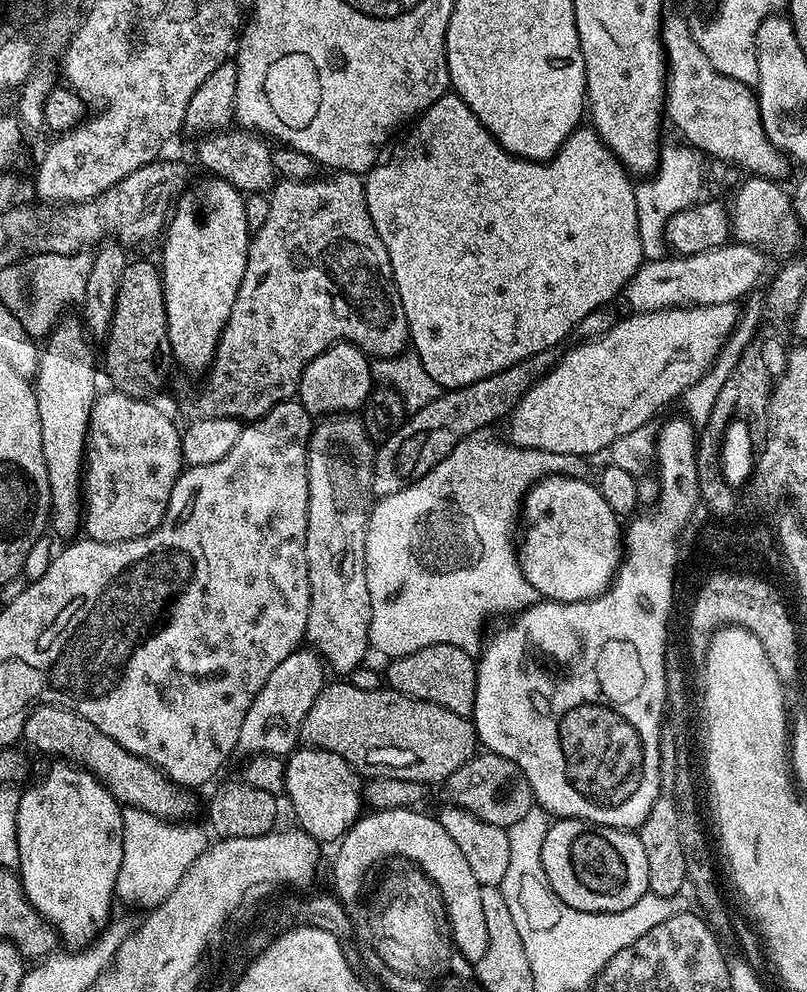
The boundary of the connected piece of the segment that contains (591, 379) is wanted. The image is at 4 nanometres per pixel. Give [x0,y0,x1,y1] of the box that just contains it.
[507,304,738,458]

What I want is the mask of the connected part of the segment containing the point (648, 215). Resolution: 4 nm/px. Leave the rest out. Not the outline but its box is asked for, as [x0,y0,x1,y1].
[635,143,705,261]

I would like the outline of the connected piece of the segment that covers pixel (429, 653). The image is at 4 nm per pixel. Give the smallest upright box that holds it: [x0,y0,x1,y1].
[386,644,478,717]

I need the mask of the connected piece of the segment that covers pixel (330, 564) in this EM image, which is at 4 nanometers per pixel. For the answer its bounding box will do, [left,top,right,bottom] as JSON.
[306,414,377,674]

